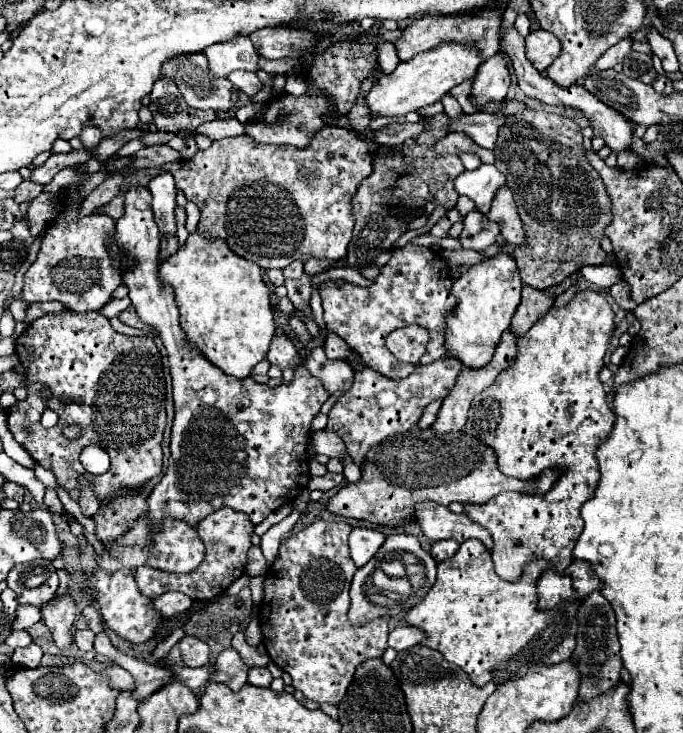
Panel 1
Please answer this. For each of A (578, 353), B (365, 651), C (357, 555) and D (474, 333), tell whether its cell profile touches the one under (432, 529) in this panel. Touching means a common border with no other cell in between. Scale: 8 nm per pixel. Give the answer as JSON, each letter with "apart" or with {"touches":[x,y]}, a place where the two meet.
{"A":{"touches":[481,527]},"B":"apart","C":"apart","D":"apart"}

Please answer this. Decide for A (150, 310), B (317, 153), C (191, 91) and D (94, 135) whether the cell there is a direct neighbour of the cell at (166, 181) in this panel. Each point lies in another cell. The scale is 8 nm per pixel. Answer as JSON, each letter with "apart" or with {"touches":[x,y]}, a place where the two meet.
{"A":{"touches":[152,210]},"B":{"touches":[171,175]},"C":"apart","D":"apart"}

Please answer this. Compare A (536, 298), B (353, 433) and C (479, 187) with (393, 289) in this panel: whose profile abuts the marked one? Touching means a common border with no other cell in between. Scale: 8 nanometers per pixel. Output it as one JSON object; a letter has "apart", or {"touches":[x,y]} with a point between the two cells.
{"A":"apart","B":{"touches":[387,375]},"C":"apart"}

